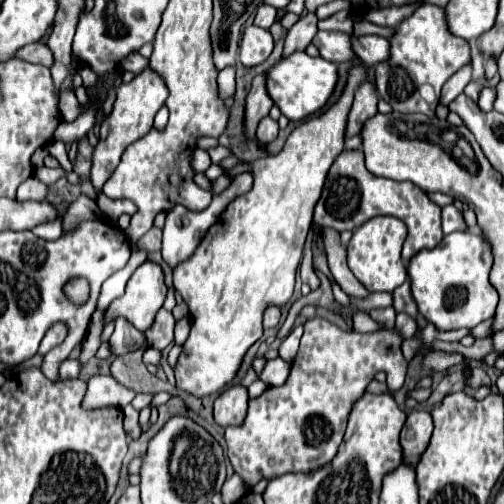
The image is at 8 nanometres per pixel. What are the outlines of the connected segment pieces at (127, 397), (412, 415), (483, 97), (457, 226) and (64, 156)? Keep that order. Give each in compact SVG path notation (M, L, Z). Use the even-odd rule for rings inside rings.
M94 375L88 381L88 393L84 397L84 407L88 409L98 409L106 405L128 405L134 399L136 393L132 389L124 389L114 377L104 377L104 375Z
M410 411L408 419L402 427L400 433L400 445L404 451L404 465L418 465L418 457L424 453L424 449L428 447L430 435L432 435L432 417L426 411Z
M484 87L482 93L480 93L480 109L482 109L482 111L492 111L494 99L496 99L494 87Z
M446 205L442 209L442 229L444 229L444 235L454 233L454 231L466 231L468 229L462 213L454 205Z
M53 141L50 143L49 153L58 160L59 164L61 164L65 171L70 172L73 170L73 164L68 158L68 152L63 142Z

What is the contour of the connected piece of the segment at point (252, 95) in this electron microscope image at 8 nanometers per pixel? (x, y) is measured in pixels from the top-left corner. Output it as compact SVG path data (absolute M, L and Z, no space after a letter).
M256 75L252 81L252 89L246 97L246 107L244 107L244 133L256 141L256 127L262 117L268 115L270 107L274 105L272 99L266 93L266 75Z

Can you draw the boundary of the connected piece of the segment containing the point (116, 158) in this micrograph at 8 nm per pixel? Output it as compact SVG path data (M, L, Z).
M150 67L144 69L142 73L138 73L130 83L122 83L116 89L116 101L114 101L114 109L110 113L110 117L106 121L102 121L100 127L100 141L98 147L94 149L94 161L92 161L92 185L94 189L100 193L102 185L108 181L108 177L114 173L114 169L120 163L122 153L126 151L126 147L134 141L138 141L140 137L144 137L150 129L152 129L152 121L154 115L158 113L158 109L166 103L168 99L168 87L162 81L160 75L156 75L156 71L152 71Z

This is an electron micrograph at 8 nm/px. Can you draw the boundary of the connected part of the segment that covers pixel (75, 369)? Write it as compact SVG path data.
M66 359L62 365L60 365L60 379L74 379L78 377L80 373L80 361L78 359Z

